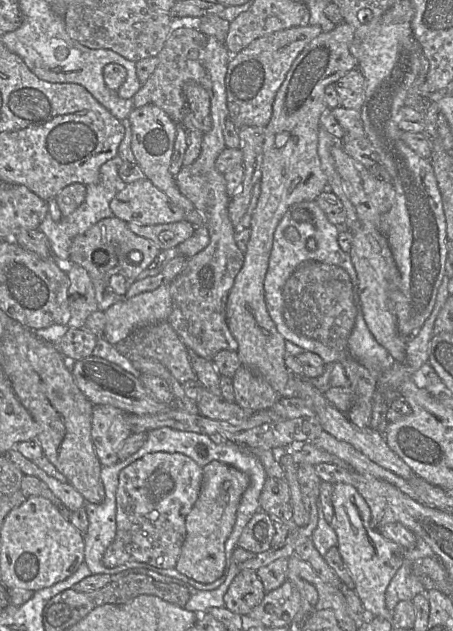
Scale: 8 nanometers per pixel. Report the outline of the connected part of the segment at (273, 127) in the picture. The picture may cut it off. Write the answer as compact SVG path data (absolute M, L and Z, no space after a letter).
M343 22L330 32L322 32L313 39L293 62L286 78L276 93L272 116L265 127L263 144L261 193L251 219L251 235L245 251L245 260L228 294L226 303L226 322L230 333L238 343L237 354L243 366L261 376L282 397L288 396L289 371L285 366L286 340L277 331L265 303L264 279L269 266L273 247L274 232L288 209L296 203L315 201L327 185L327 177L321 168L318 155L318 132L321 126L320 116L326 109L325 89L335 84L353 69L358 69L358 61L352 55L350 45L354 38L354 29Z

